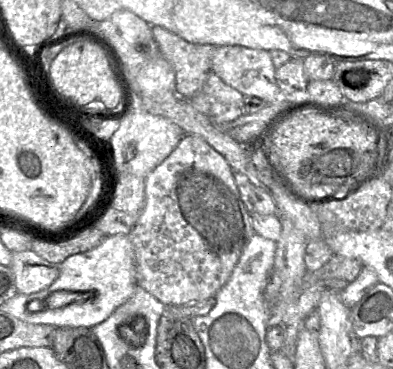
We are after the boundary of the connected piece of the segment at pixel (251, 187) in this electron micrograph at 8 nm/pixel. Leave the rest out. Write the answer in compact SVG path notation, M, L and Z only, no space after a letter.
M234 171L234 179L249 213L275 215L276 204L268 190L255 184L246 174Z

